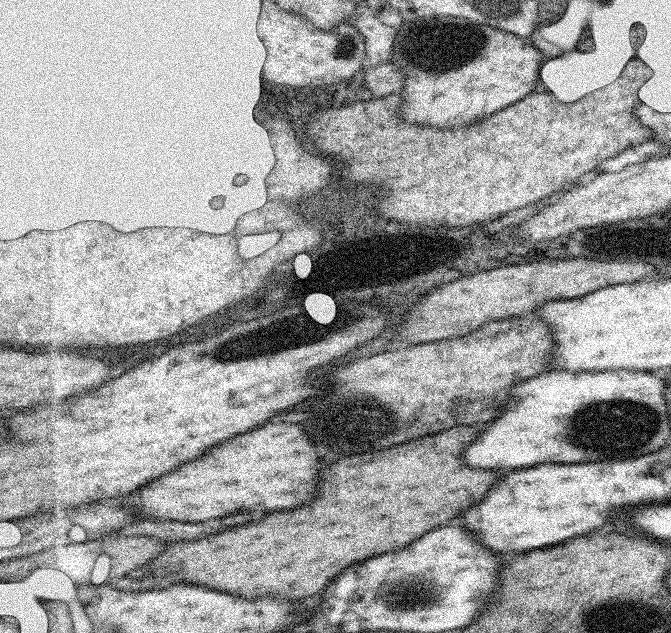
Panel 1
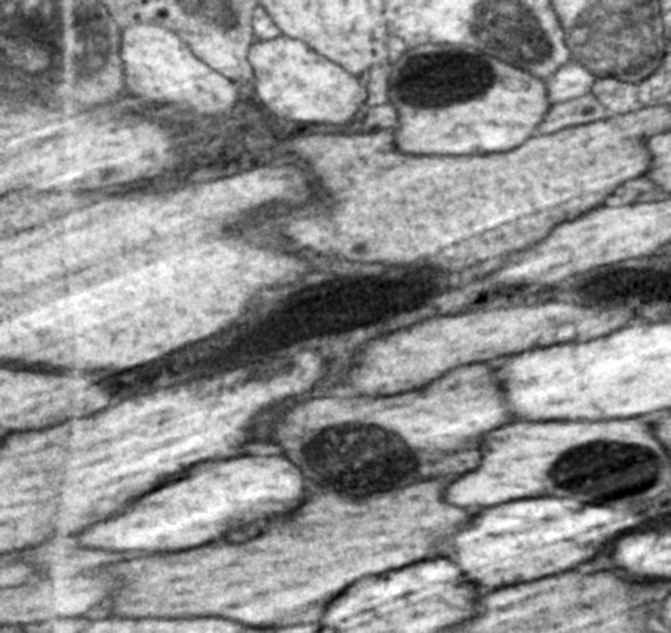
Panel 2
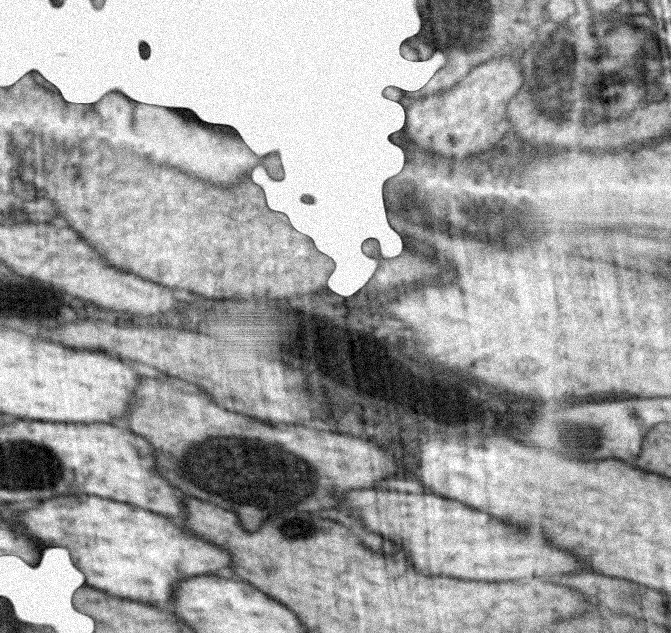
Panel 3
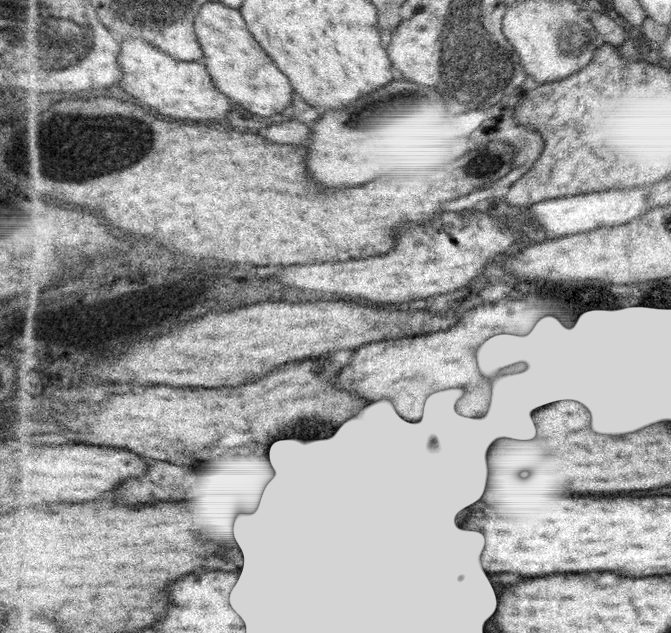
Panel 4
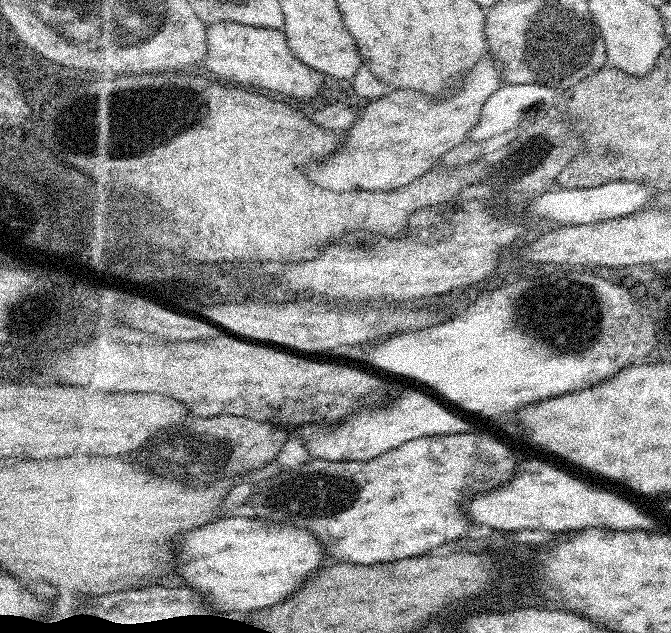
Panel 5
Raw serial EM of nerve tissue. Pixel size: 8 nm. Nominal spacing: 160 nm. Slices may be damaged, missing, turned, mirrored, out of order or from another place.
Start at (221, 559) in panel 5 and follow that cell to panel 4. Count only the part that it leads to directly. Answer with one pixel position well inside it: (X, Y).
(222, 617)

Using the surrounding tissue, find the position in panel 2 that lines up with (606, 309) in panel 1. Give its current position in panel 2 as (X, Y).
(626, 347)

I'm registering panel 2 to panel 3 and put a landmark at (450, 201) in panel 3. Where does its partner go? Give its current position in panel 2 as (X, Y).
(182, 175)

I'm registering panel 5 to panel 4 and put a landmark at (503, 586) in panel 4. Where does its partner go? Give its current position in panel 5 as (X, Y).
(584, 549)

